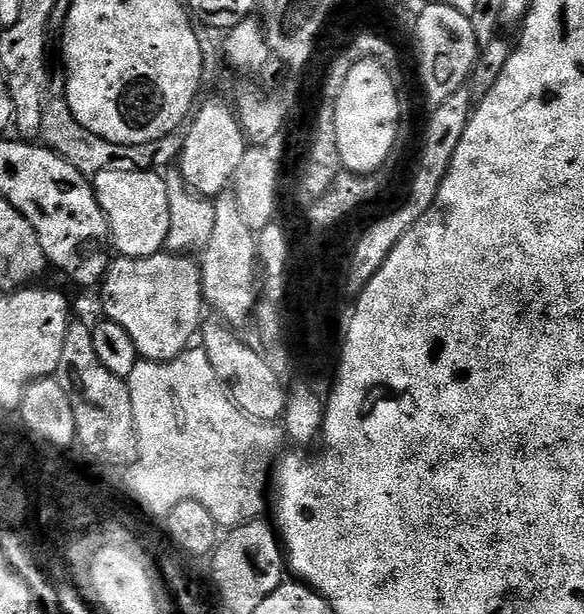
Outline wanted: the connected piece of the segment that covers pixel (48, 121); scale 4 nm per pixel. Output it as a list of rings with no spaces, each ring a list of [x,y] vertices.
[[[54,76],[49,80],[49,89],[44,93],[42,124],[38,138],[42,146],[50,148],[57,155],[63,157],[71,165],[75,165],[86,177],[92,177],[103,171],[119,171],[129,173],[135,171],[149,171],[172,166],[181,156],[185,137],[190,132],[190,122],[185,120],[171,132],[153,142],[143,145],[119,146],[117,143],[107,142],[98,135],[84,129],[71,113],[70,105],[65,99],[65,80],[62,76]]]

